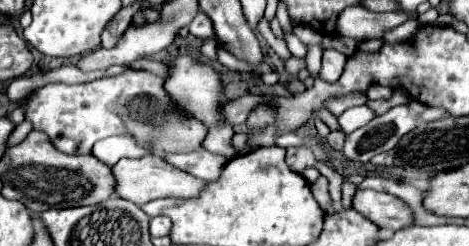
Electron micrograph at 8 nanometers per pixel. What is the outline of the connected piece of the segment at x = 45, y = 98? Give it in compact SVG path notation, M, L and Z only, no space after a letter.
M125 69L121 75L79 85L49 83L37 89L25 105L33 129L43 129L43 133L51 137L51 143L63 153L91 153L95 141L129 131L127 125L131 121L145 127L151 133L149 141L155 145L155 151L163 153L187 153L199 149L207 133L203 125L179 113L175 105L169 105L169 97L163 91L163 79L149 71Z

